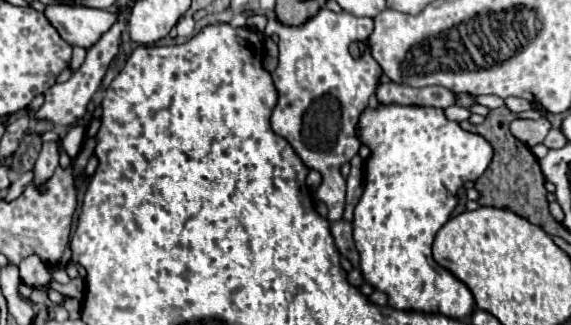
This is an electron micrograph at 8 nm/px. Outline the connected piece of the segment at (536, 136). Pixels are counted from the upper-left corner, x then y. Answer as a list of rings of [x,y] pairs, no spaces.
[[[539,117],[535,121],[533,119],[513,119],[509,129],[519,141],[529,143],[529,147],[533,147],[545,139],[545,135],[551,129],[551,123],[545,117]]]

